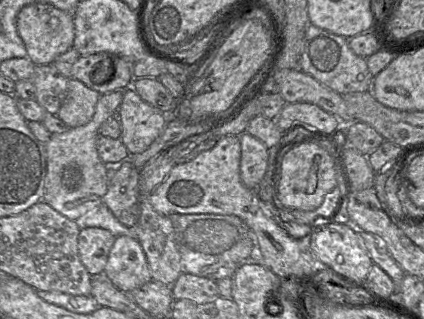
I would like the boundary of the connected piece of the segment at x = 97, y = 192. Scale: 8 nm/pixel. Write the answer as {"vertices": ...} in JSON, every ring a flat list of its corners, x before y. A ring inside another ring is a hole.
{"vertices":[[123,91,100,94,95,113,89,123,69,128,63,133,52,134,45,144,46,176,43,201,72,221,79,220,103,204,103,197,108,189,110,169,100,159,96,141,101,124,117,115,122,98]]}

